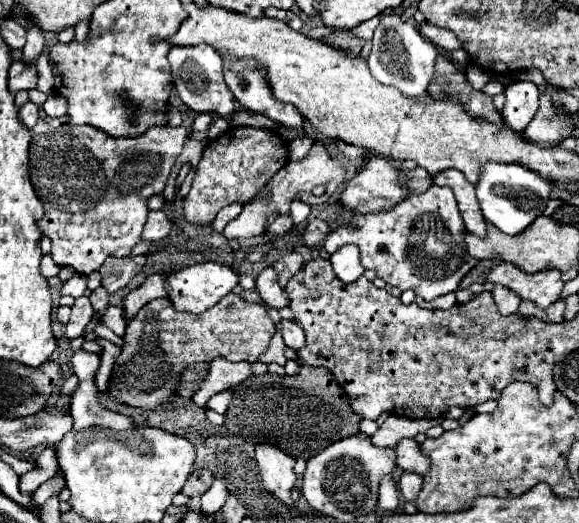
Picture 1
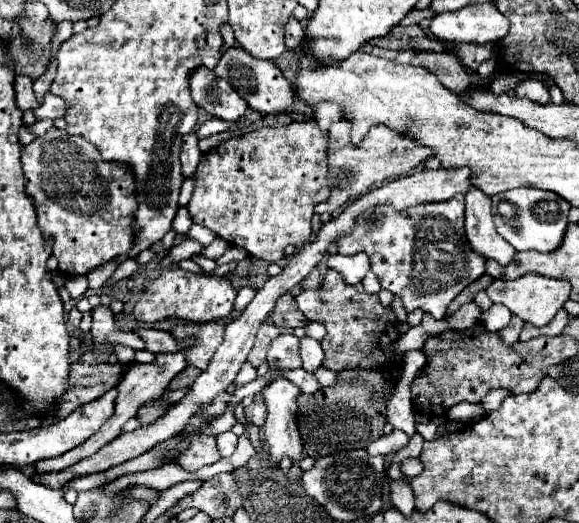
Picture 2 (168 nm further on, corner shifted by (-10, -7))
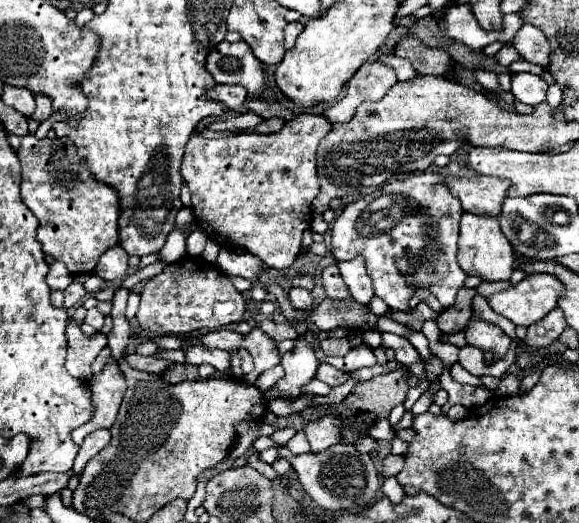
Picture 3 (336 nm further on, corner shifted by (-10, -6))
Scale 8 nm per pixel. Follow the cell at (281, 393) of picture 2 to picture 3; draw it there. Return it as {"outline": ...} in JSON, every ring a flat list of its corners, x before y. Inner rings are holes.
{"outline":[[300,335,296,339,294,349,284,353,284,357,282,357,282,367,284,367,286,375,274,385,276,389,280,389,284,393,286,403,292,403,294,399,298,399,302,395,300,387,314,377,318,363,320,361,314,353,314,347,304,339,304,335]]}

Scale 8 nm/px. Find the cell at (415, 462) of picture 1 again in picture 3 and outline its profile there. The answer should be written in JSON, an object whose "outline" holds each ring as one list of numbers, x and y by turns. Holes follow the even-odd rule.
{"outline":[[388,455,386,459,382,459,382,467,380,467,380,473,384,477,396,477,404,467,404,457,402,455]]}

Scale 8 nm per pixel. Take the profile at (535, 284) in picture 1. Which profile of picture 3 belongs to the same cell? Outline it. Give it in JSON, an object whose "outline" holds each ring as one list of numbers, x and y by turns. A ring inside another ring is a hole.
{"outline":[[530,275,512,289,490,295,488,305,514,325,530,327,558,305,562,289,554,275]]}

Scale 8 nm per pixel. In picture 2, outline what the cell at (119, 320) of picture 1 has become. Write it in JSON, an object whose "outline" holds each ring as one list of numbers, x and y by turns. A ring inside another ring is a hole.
{"outline":[[136,328,134,332,146,342,146,350,154,352,154,354,158,354,158,352,178,352,178,350,184,350,186,346,192,344,192,340,178,344,170,334,166,334,164,330,156,330,156,328]]}

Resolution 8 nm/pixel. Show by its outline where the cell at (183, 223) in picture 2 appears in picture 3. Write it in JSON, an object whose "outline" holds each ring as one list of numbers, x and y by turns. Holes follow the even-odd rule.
{"outline":[[174,229,166,241,166,245,158,253,158,261,162,263,174,263,186,255,186,233,180,229]]}

